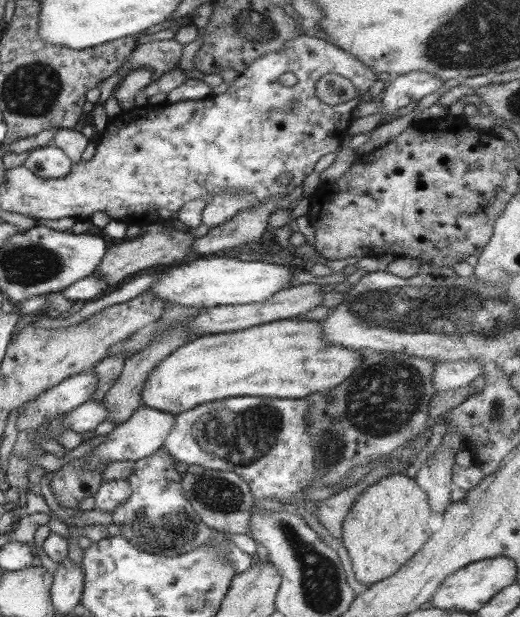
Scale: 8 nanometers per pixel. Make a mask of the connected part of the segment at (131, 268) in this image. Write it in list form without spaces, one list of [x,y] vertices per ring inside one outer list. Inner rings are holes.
[[[154,227],[138,236],[135,240],[120,243],[113,242],[108,244],[104,259],[100,262],[96,274],[98,274],[108,285],[116,285],[124,281],[126,277],[156,267],[156,265],[176,265],[182,263],[190,253],[195,237],[189,234],[189,231],[180,231],[175,228]]]

